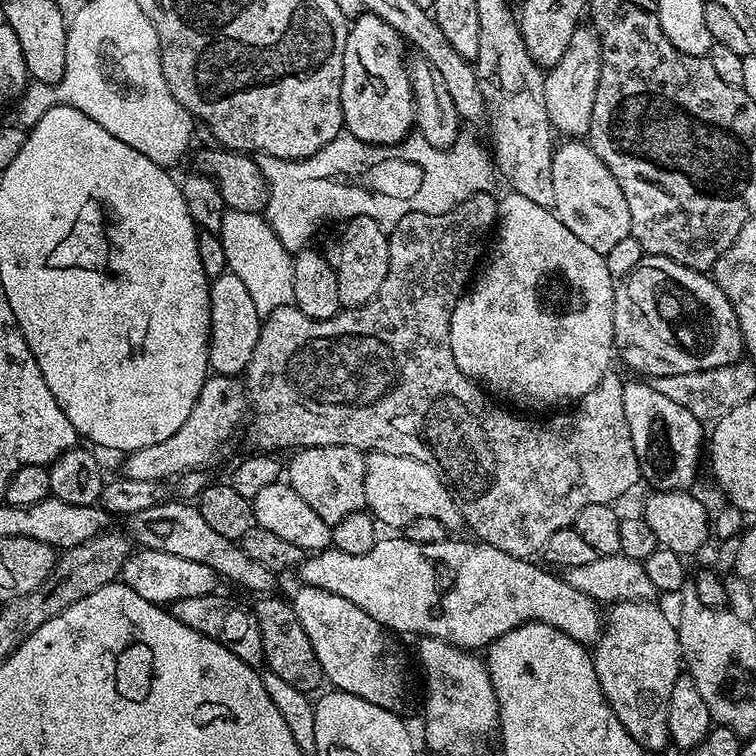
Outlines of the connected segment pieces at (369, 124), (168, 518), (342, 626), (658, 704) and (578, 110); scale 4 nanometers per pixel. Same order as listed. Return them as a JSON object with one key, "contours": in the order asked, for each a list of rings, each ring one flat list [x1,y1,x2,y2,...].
{"contours":[[[363,11,357,20,351,21,342,70,342,114,344,128,364,144,398,144,413,131,415,98,412,96,409,65,404,58,405,41,377,14]],[[165,499,163,502,150,506,146,510,138,510,136,514,126,517,126,531,141,549,149,548,166,554,178,554,178,558,187,558,190,562,202,562,216,572,217,577,229,580,240,588,255,594,268,594,273,591,274,573,259,562,254,562,246,550,240,548,237,541,222,538,203,519,196,509,195,503,183,499]],[[307,586,297,589,296,597,291,597,290,603,294,614,298,614,298,622,302,622,302,630,306,630,306,638,310,638,310,646,314,646,314,654,318,654,325,681,333,689,366,698,366,702,374,702,374,706,382,706,386,710,399,713,404,704,404,664,396,657,395,650,388,645,383,626,374,622,374,618,370,618,366,610,358,610,354,602,338,598,338,594,330,594,330,590]],[[621,600,611,605,600,639,595,641,592,661,602,694,630,738,654,754,669,747,670,690,682,675,680,633,673,617,671,620,656,602,646,600]],[[591,27,574,30,574,38,558,62,545,73,544,97,549,122,557,133,568,138,582,138,588,133,593,114,594,97,601,76,600,37]]]}

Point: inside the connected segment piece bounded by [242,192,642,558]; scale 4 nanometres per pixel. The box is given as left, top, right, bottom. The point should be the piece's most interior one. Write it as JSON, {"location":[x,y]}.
{"location":[381,377]}

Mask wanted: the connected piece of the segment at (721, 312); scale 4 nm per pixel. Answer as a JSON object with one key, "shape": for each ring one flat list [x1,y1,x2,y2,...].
{"shape":[[645,255,644,259,640,261,640,265,616,284,616,293,614,294,614,348,619,359,621,356,634,371,641,372,644,375,641,377,651,378,665,376,666,374,690,374,690,370,710,370,718,366,733,364,734,361,741,359,744,352,744,343,738,326,738,318,734,314,734,306,730,306,726,294,722,294,722,290,716,285,711,275,696,272,692,268,682,266,665,256]]}

